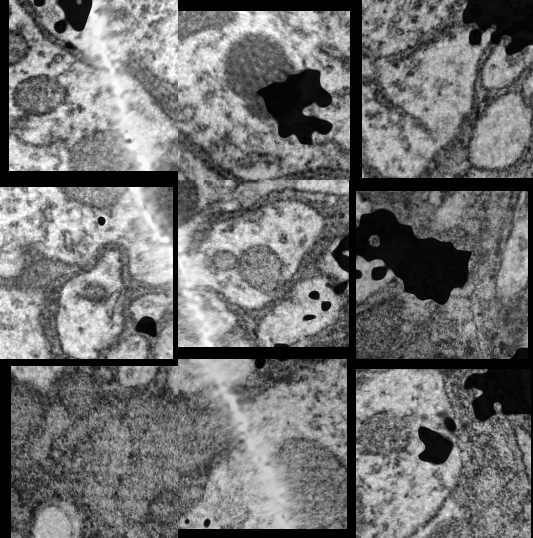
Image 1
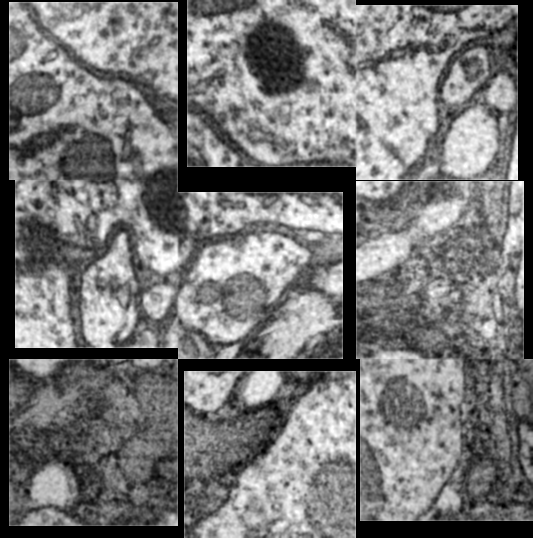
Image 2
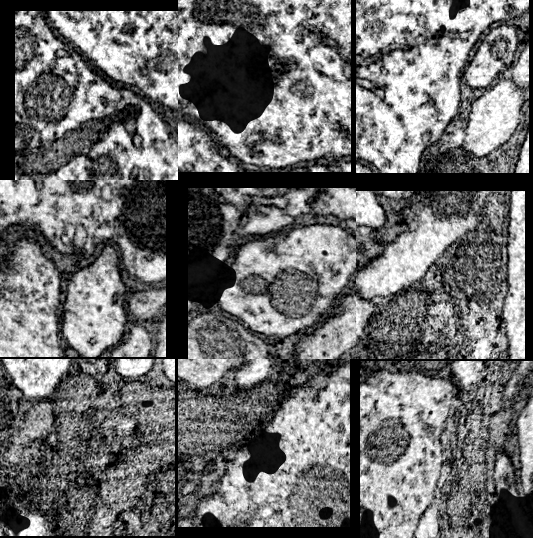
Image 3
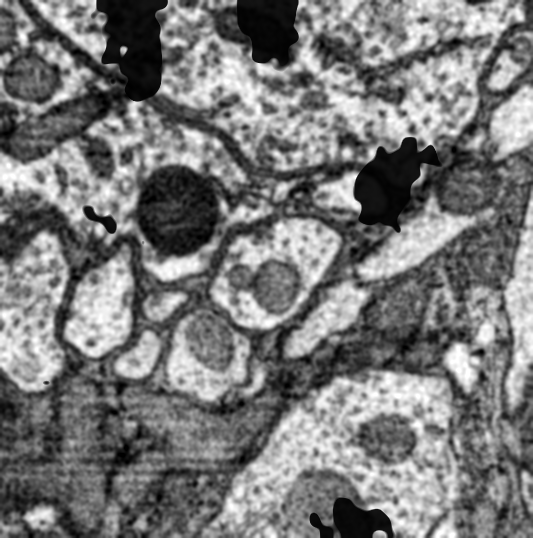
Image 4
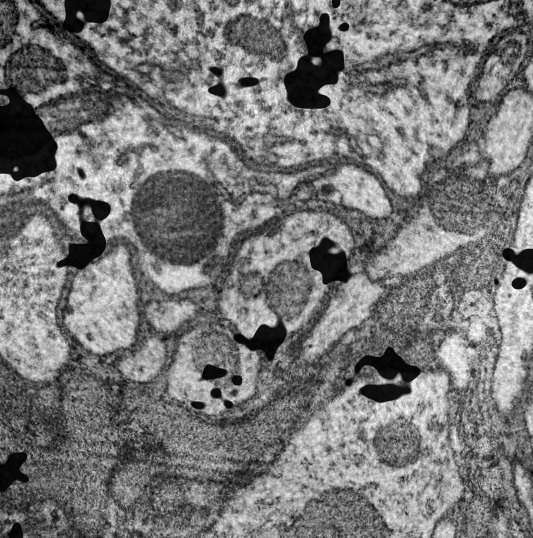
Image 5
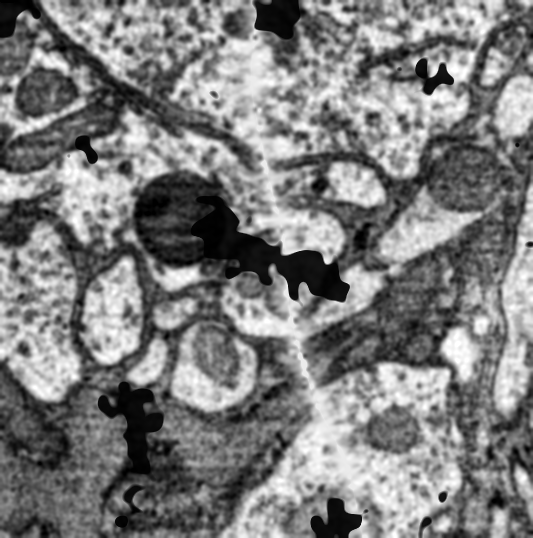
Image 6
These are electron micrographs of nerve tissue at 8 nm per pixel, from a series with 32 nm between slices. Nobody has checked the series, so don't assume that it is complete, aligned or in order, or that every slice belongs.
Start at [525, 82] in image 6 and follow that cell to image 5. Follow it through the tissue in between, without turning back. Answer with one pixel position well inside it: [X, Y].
[507, 137]

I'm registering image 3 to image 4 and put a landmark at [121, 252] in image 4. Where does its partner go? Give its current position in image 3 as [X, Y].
[106, 255]

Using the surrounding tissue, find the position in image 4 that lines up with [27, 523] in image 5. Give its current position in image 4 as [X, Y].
[21, 532]

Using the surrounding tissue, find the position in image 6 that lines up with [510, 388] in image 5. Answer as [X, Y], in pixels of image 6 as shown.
[513, 385]

